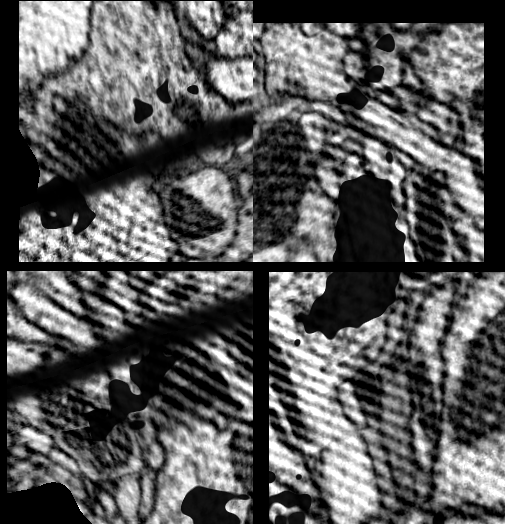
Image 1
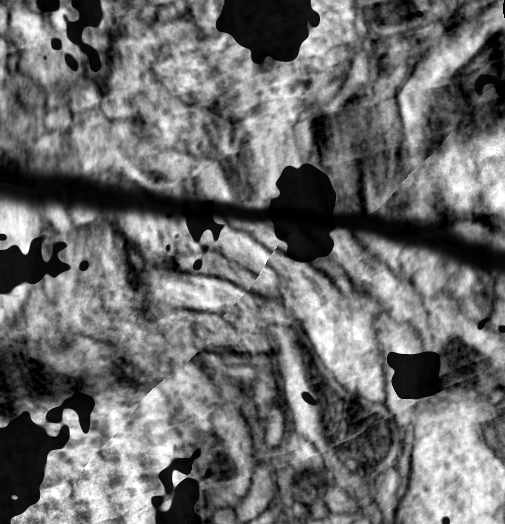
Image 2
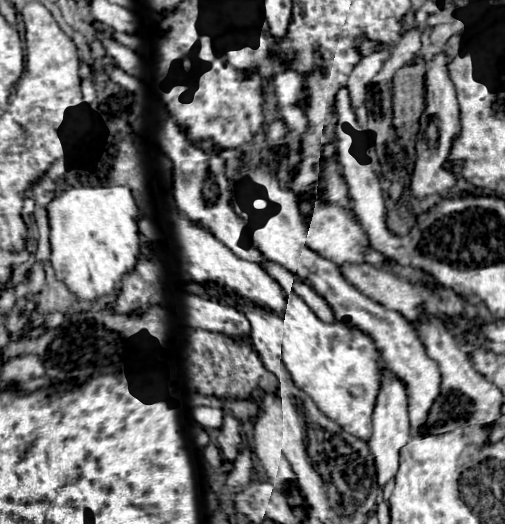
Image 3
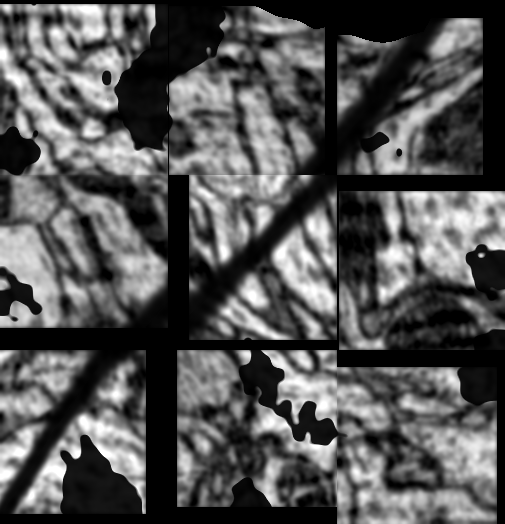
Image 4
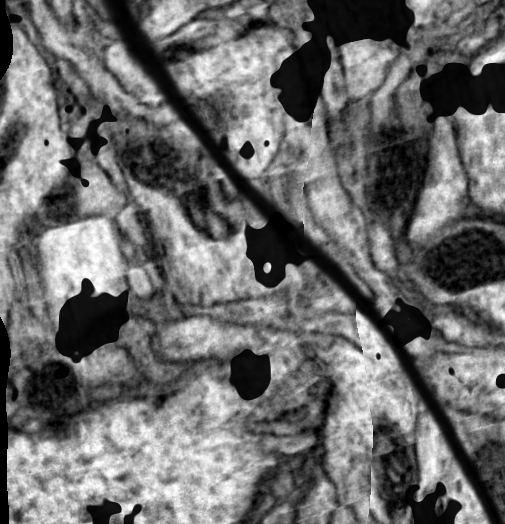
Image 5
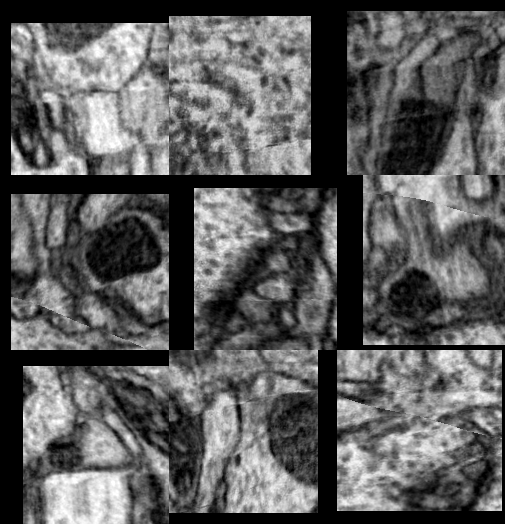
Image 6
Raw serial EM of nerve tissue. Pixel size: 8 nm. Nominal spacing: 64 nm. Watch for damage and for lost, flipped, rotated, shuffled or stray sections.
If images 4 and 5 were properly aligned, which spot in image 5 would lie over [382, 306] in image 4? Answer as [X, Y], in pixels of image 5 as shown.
[415, 234]

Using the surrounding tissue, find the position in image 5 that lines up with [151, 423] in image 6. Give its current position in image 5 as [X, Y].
[139, 157]

